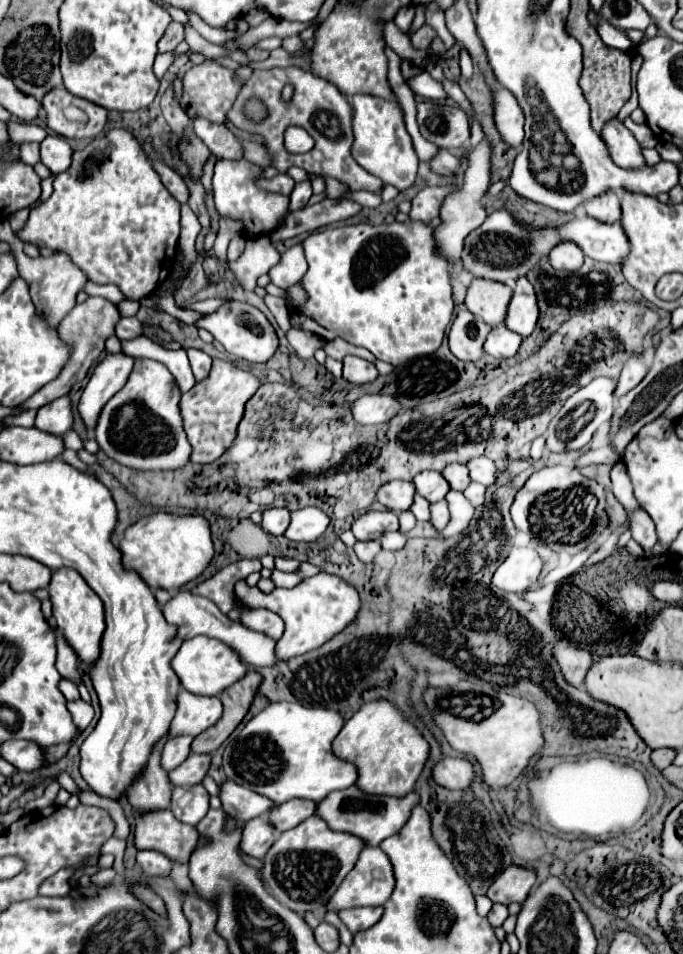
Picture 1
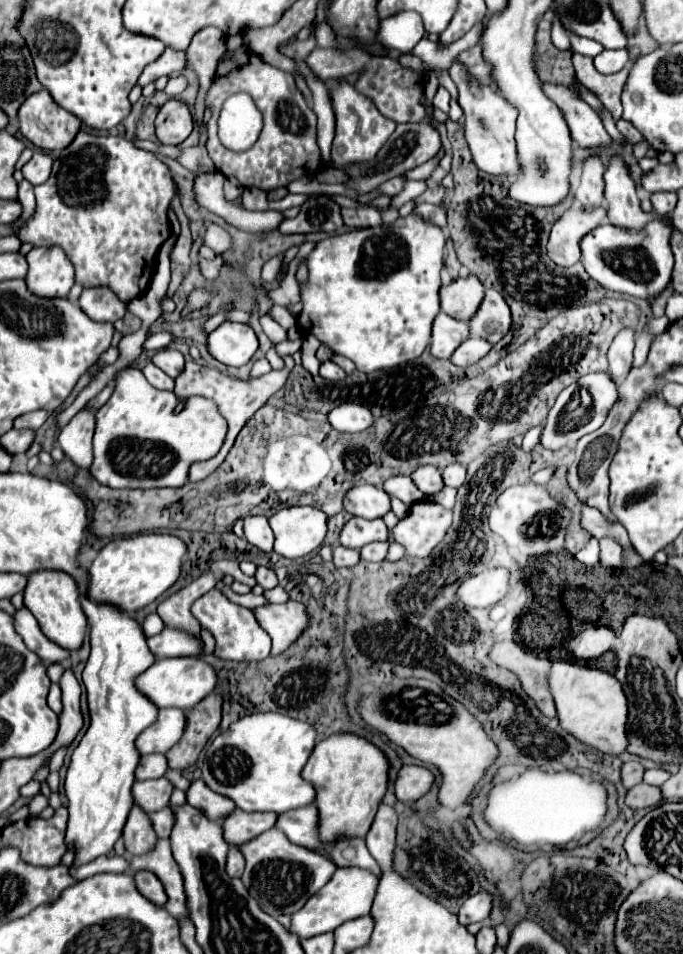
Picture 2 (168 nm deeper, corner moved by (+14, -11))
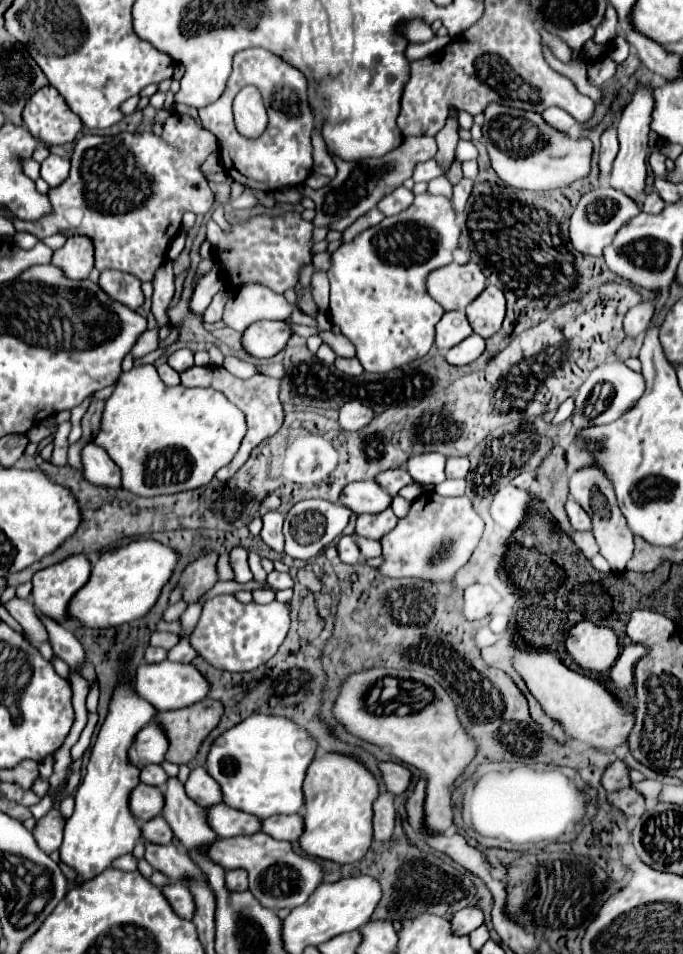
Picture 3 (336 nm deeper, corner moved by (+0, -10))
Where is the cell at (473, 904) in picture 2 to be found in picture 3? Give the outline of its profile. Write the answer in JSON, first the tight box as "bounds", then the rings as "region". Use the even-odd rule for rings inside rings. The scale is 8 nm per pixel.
{"bounds":[450,906,484,934],"region":[[[468,906],[460,910],[450,922],[452,922],[454,934],[470,934],[472,930],[484,924],[484,912],[478,906]]]}

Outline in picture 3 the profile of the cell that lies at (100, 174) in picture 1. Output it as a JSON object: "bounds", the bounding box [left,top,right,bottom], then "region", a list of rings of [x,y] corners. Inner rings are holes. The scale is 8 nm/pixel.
{"bounds":[14,114,216,282],"region":[[[170,114],[170,118],[164,124],[162,136],[154,136],[152,132],[122,132],[116,136],[84,134],[78,138],[76,148],[72,152],[72,168],[66,182],[56,188],[50,188],[48,196],[52,212],[36,222],[14,220],[14,226],[16,230],[34,232],[40,240],[52,234],[62,234],[66,238],[88,236],[94,244],[94,268],[98,272],[118,270],[136,276],[140,282],[152,282],[156,270],[164,262],[166,246],[170,246],[170,240],[174,240],[180,232],[182,214],[206,214],[214,206],[216,196],[198,168],[206,160],[206,156],[216,148],[216,136],[212,136],[188,114]]]}

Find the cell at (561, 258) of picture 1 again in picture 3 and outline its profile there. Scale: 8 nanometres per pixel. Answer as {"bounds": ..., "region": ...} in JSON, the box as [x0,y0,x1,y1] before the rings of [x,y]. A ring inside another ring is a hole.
{"bounds":[570,188,640,256],"region":[[[596,188],[580,198],[580,202],[572,214],[570,240],[578,252],[590,254],[590,256],[602,256],[602,250],[612,242],[618,228],[624,226],[638,212],[640,212],[640,206],[634,200],[630,200],[624,192],[620,192],[616,188]]]}

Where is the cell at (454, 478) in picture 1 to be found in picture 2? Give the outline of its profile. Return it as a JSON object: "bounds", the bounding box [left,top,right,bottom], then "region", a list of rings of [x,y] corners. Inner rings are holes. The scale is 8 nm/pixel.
{"bounds":[410,465,444,497],"region":[[[422,465],[422,467],[418,467],[418,469],[412,471],[410,477],[414,479],[414,485],[416,485],[426,497],[438,493],[438,491],[444,487],[442,477],[440,477],[440,471],[438,471],[434,465]]]}

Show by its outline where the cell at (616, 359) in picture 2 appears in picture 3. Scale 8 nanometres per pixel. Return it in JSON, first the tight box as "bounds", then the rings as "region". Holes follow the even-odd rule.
{"bounds":[624,300,654,338],"region":[[[642,300],[638,306],[634,306],[624,318],[626,336],[636,338],[638,334],[642,334],[648,328],[652,316],[654,316],[654,300]]]}

